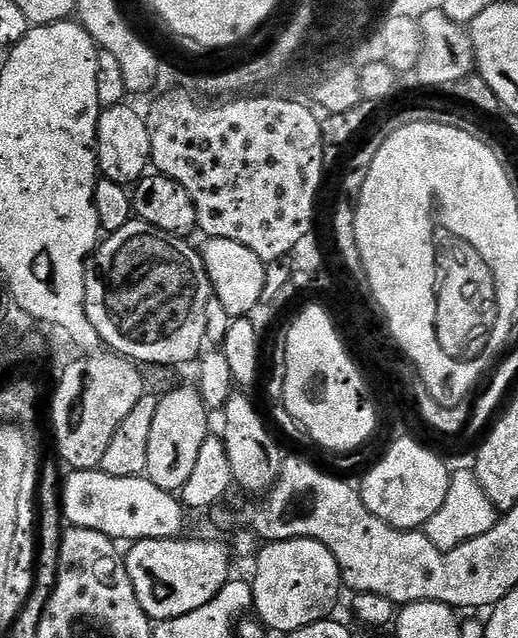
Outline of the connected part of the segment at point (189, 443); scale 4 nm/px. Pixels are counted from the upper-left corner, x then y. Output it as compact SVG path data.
M198 387L175 388L159 396L157 415L153 417L153 430L149 434L149 462L145 473L148 480L166 492L178 494L182 490L209 435L207 419L209 413Z

